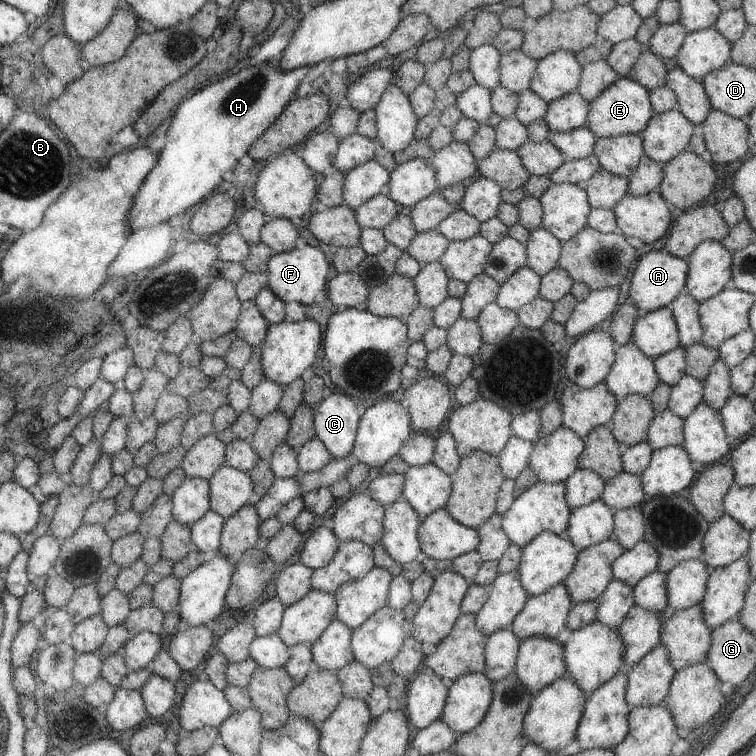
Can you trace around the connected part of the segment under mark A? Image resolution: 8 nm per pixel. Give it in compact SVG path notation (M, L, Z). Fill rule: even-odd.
M651 250L641 256L632 270L625 303L636 306L641 314L657 310L668 305L677 296L684 285L688 264L685 260L671 256L662 250Z

